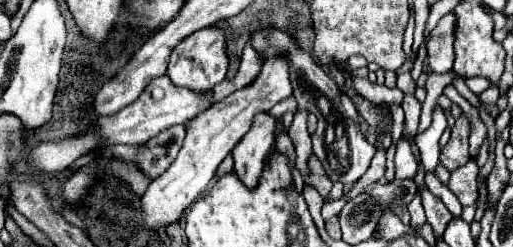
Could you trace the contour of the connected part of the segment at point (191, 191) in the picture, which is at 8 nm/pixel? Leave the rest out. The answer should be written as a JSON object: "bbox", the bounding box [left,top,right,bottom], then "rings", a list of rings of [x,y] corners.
{"bbox":[141,53,291,229],"rings":[[[279,53],[263,63],[263,69],[255,83],[247,85],[247,89],[239,89],[225,97],[223,101],[211,105],[207,113],[197,115],[189,125],[187,125],[187,137],[185,143],[177,155],[177,159],[171,163],[171,167],[151,181],[149,189],[145,191],[141,199],[141,207],[145,213],[145,225],[149,229],[159,229],[161,225],[171,225],[175,223],[181,213],[191,207],[193,201],[209,187],[211,179],[215,177],[215,169],[219,163],[231,153],[231,149],[243,139],[247,129],[253,123],[255,113],[259,111],[269,111],[275,103],[291,95],[291,77],[289,77],[291,63],[287,61],[287,53]]]}

